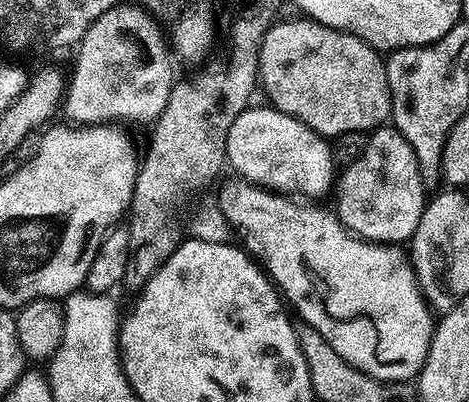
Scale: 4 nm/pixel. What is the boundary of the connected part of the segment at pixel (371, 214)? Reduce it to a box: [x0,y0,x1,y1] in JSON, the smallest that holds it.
[335,124,427,243]

